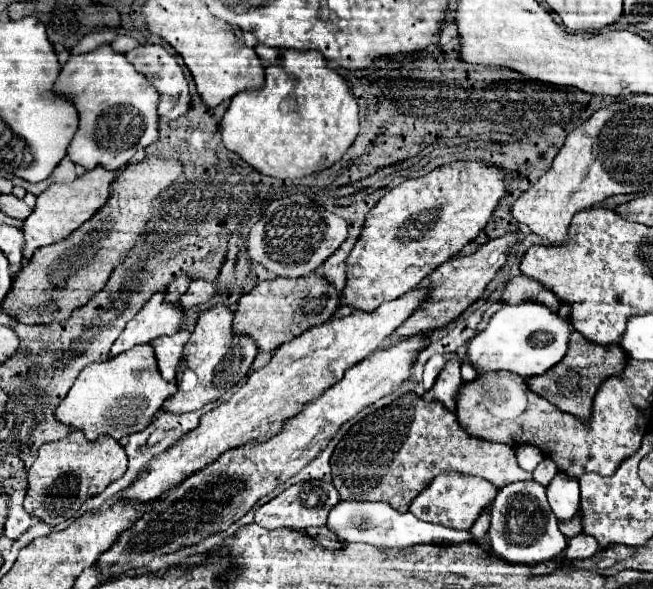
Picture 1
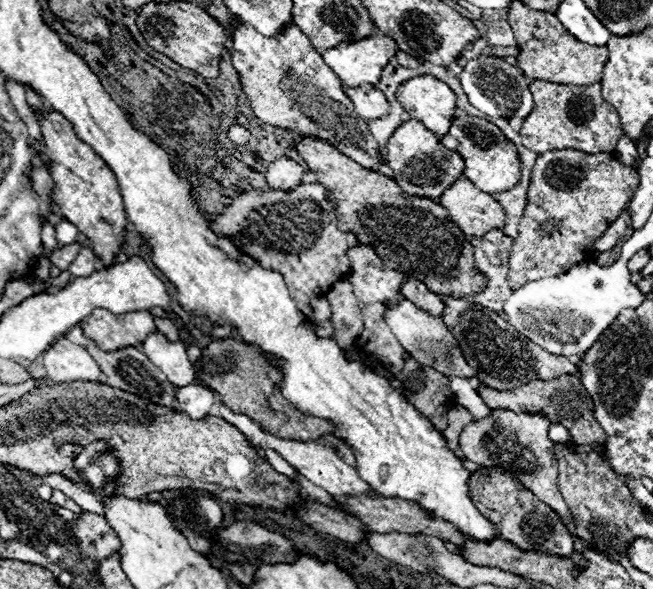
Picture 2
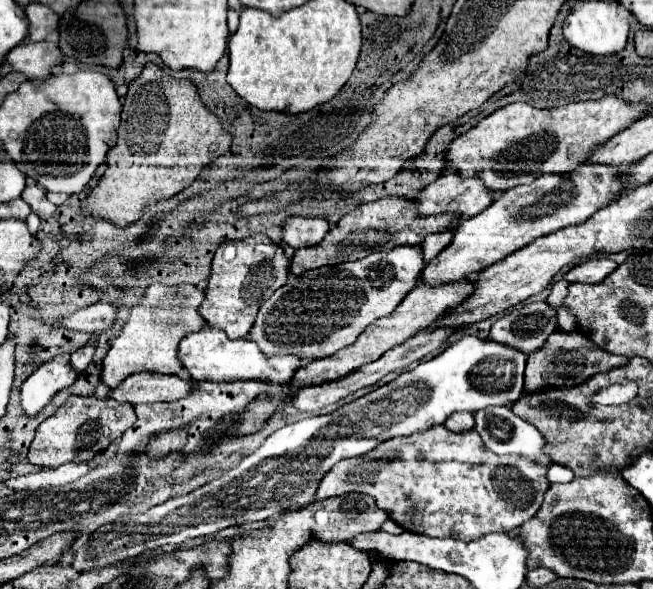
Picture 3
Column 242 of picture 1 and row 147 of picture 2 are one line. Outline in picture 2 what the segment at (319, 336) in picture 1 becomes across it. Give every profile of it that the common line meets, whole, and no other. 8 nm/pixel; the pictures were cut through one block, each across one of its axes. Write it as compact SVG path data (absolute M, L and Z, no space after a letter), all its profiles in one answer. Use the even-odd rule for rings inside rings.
M408 120L402 122L394 134L390 136L388 144L380 148L382 160L392 168L394 176L392 180L410 196L422 196L422 198L432 198L438 200L442 192L462 176L464 162L458 156L458 152L452 152L442 146L438 136L430 132L422 122L418 120Z

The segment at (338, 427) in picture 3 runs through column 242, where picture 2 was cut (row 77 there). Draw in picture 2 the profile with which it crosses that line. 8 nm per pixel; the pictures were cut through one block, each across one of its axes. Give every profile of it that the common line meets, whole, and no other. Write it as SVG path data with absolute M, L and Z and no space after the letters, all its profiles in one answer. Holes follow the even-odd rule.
M480 56L468 60L460 74L460 84L468 96L468 102L492 118L526 118L534 106L524 74L516 66L506 64L502 58Z

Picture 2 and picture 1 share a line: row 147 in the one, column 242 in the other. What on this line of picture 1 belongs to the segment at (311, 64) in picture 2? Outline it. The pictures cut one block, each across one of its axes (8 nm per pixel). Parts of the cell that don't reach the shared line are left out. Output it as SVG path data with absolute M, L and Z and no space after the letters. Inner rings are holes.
M216 304L214 308L200 312L198 324L188 344L184 346L186 360L176 378L178 392L172 398L168 398L168 402L162 406L164 410L174 414L198 410L204 404L218 400L224 392L228 392L236 382L240 382L248 374L258 354L258 348L250 336L246 334L238 336L232 332L232 318L234 318L234 312L226 304Z

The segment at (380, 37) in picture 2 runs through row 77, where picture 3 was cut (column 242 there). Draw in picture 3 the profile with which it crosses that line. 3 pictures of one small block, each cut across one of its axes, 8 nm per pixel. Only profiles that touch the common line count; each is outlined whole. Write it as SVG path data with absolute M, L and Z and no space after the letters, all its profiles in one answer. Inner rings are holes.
M204 326L200 332L188 334L178 346L178 356L182 360L182 366L188 370L188 374L194 380L206 380L206 382L260 380L260 382L270 382L278 386L290 386L298 366L304 362L302 358L294 358L294 356L266 358L254 340L250 338L230 340L226 338L226 332L212 326Z

